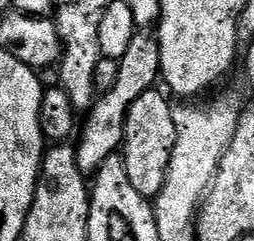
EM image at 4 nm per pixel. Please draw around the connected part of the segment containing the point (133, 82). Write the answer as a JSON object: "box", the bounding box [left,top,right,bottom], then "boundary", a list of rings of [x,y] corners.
{"box":[75,32,161,175],"boundary":[[[136,32],[133,43],[125,50],[125,55],[119,60],[117,84],[108,93],[102,94],[90,109],[86,110],[87,122],[82,122],[77,133],[75,158],[77,167],[85,175],[94,174],[96,169],[109,155],[119,153],[123,143],[123,128],[129,115],[129,107],[145,91],[156,88],[161,77],[161,51],[158,40],[150,32]]]}

